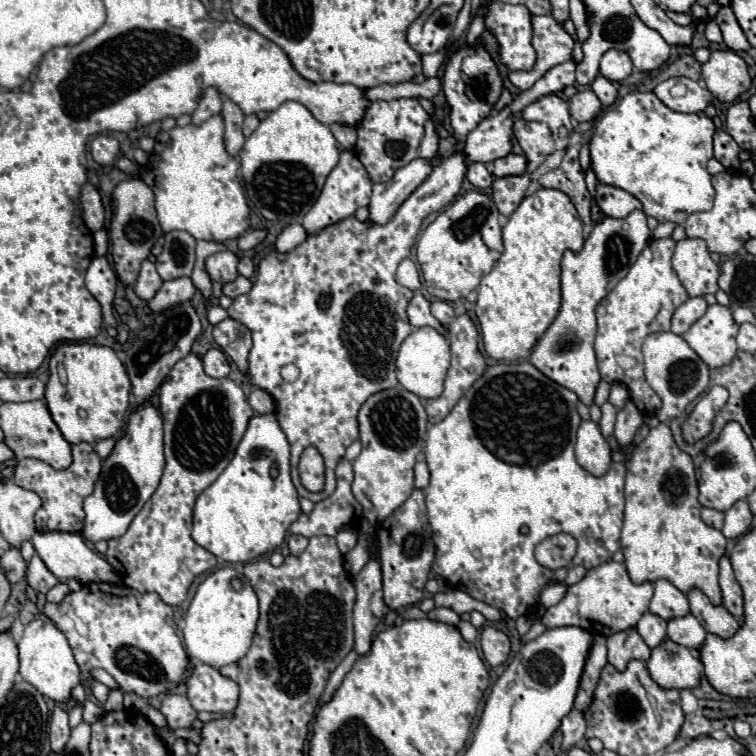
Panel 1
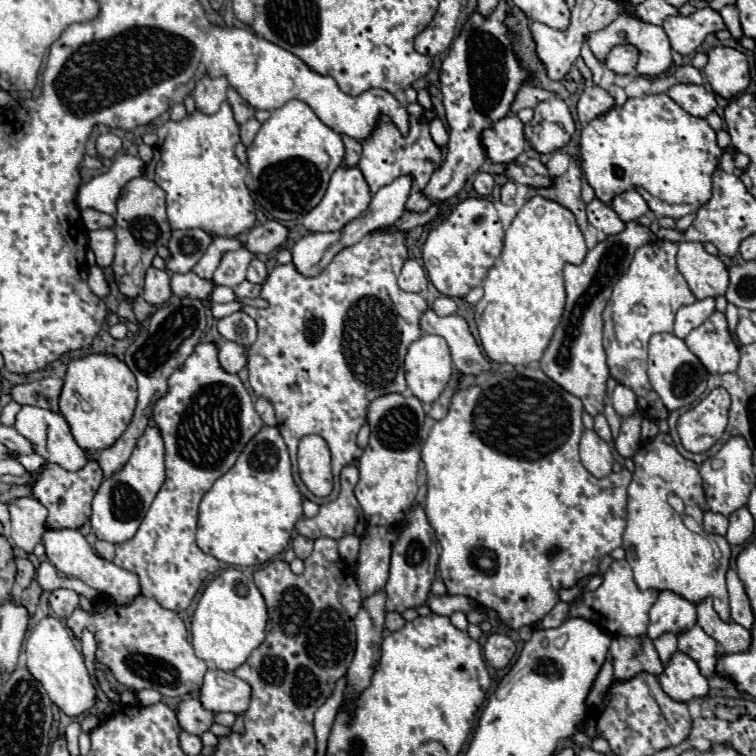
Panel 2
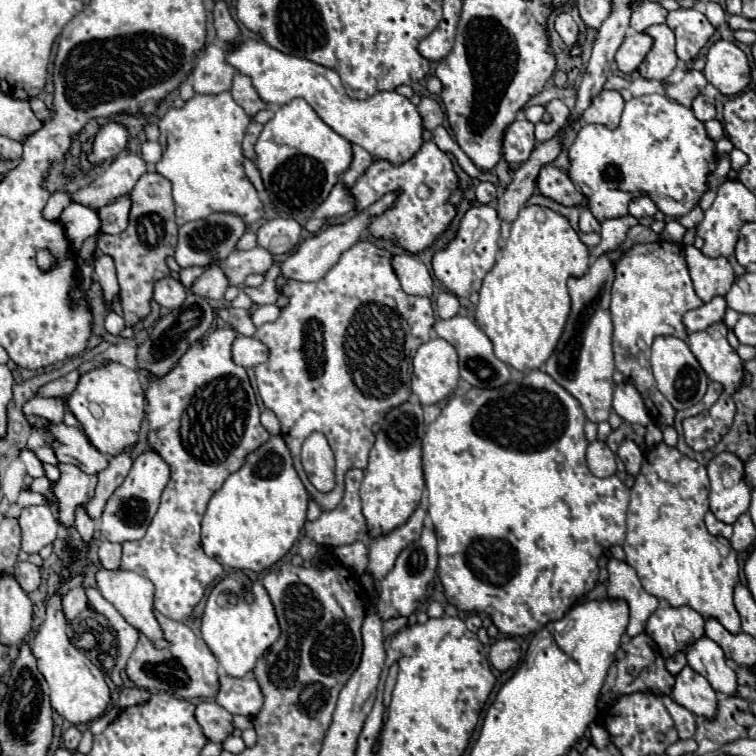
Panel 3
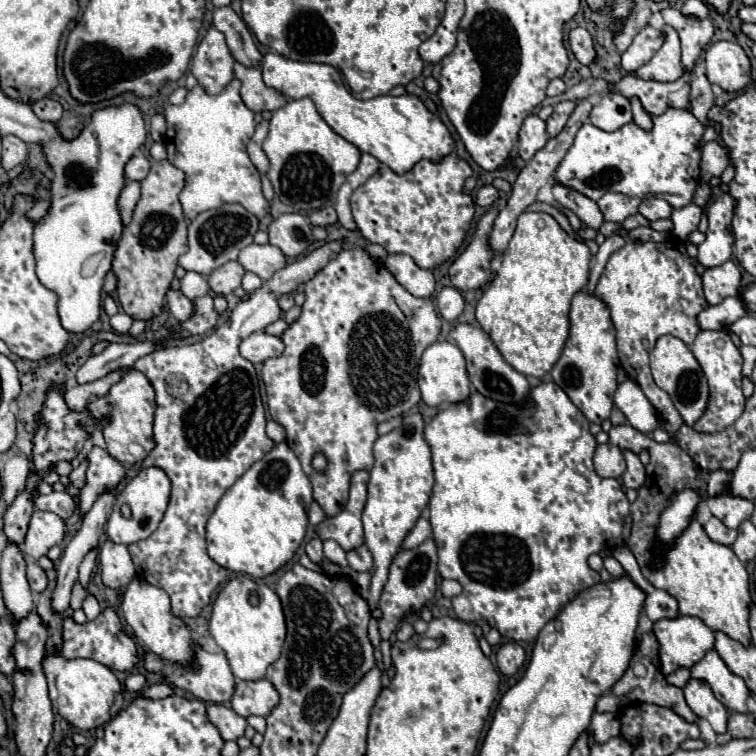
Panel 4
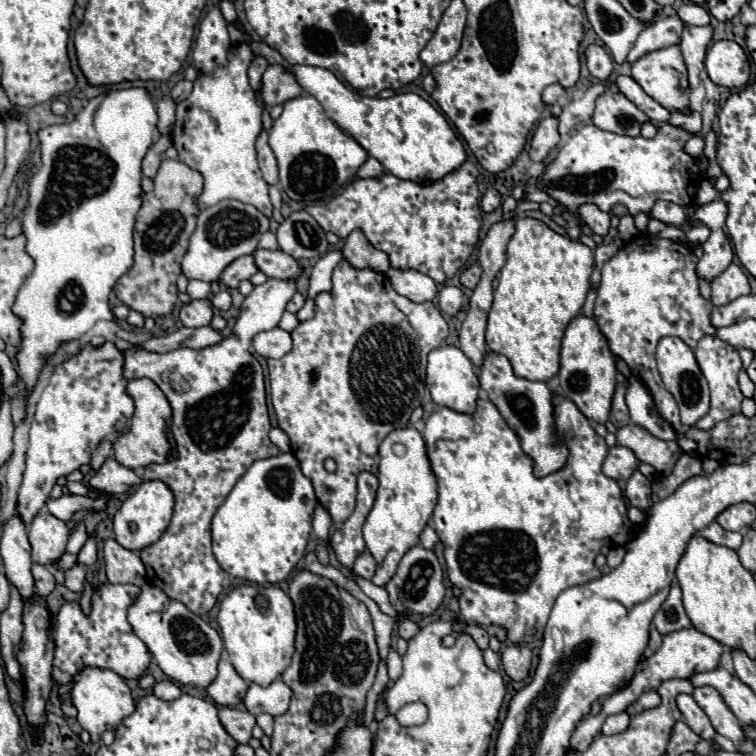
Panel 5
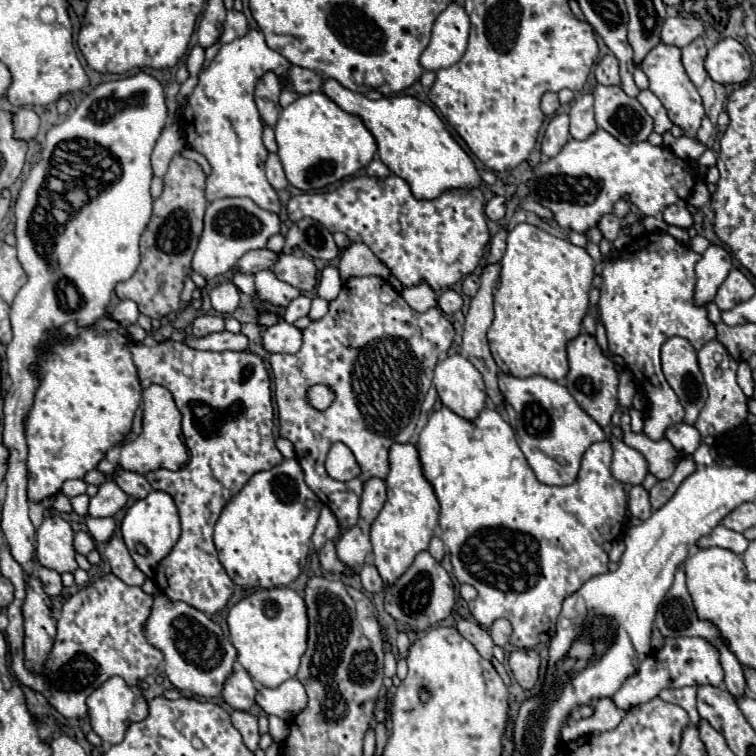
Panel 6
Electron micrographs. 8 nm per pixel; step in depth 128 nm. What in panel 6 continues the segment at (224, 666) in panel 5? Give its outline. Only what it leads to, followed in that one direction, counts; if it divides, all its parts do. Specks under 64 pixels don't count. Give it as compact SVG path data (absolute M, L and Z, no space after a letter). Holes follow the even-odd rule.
M236 662L232 674L226 678L222 686L224 702L228 702L234 710L250 710L250 706L254 706L254 696L256 696L256 686L252 678Z

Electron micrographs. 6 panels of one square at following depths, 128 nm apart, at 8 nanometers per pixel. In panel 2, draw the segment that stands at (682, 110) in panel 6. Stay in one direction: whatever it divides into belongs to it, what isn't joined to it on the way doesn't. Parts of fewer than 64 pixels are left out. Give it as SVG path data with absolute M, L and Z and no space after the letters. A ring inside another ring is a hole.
M626 4L626 12L618 14L612 24L608 24L608 26L606 26L604 30L600 30L600 32L590 34L590 36L588 36L590 50L592 50L592 54L596 56L598 62L604 62L604 58L608 56L608 52L610 52L612 46L616 46L616 44L632 44L632 46L638 48L636 72L638 72L640 76L650 76L650 78L660 76L660 74L664 74L664 72L670 68L670 64L672 64L672 48L670 48L670 44L668 44L668 36L666 36L666 32L664 32L662 26L648 24L648 22L640 20L638 16L630 14L630 10L632 10L632 4Z

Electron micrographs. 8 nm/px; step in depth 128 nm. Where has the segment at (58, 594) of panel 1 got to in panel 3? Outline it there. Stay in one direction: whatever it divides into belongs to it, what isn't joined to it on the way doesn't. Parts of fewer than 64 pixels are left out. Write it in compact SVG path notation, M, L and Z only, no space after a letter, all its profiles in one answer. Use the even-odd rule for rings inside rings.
M82 586L74 588L74 594L64 594L62 596L62 612L68 620L74 620L78 614L82 614L84 608L86 608L86 596L84 596Z

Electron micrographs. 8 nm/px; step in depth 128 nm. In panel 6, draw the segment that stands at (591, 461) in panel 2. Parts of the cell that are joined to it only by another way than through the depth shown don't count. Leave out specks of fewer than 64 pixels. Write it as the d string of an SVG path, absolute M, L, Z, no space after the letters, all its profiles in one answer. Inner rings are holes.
M608 432L608 440L612 442L614 448L614 456L610 464L612 476L624 484L642 484L644 476L648 474L648 464L644 456L638 450L626 446L620 438L614 438L610 432Z

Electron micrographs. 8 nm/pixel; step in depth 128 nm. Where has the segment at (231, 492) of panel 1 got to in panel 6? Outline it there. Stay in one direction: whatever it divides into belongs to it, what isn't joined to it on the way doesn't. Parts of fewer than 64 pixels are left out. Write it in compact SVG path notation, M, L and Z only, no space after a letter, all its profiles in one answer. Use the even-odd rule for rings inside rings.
M296 458L252 474L246 486L226 502L214 526L214 544L228 576L250 590L288 586L306 564L320 510L322 502L306 486Z

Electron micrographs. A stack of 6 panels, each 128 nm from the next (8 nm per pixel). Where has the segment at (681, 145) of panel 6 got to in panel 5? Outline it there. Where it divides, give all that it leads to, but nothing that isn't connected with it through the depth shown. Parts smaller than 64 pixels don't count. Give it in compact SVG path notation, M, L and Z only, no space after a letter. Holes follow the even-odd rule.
M608 84L608 90L596 100L596 108L592 114L592 124L600 130L638 136L640 126L648 120L648 116L636 108L616 86ZM692 136L692 138L686 142L684 150L686 150L692 158L700 158L702 152L704 152L704 138L702 138L702 136Z

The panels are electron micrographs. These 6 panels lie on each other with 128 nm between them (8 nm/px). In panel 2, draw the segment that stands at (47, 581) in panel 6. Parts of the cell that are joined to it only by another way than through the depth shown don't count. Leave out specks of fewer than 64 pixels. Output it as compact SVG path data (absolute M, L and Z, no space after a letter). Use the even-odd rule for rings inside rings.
M16 558L16 566L18 566L18 572L16 572L16 582L22 586L22 588L28 588L28 584L32 582L34 578L34 566L28 558Z

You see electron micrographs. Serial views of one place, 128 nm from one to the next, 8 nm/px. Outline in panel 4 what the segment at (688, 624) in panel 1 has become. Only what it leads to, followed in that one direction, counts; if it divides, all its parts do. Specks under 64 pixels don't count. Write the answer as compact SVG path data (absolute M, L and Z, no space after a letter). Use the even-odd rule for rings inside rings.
M710 650L704 654L702 660L698 660L690 668L692 678L706 680L714 692L714 696L734 712L748 712L746 698L748 698L748 686L744 680L730 672L730 668L724 664L724 660L718 656L716 650Z

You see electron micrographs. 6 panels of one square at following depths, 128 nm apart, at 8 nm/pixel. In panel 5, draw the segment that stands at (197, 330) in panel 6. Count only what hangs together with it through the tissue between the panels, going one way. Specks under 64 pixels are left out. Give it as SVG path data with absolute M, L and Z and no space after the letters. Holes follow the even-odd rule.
M190 300L188 304L180 304L180 322L188 328L208 326L212 320L212 304L210 300Z

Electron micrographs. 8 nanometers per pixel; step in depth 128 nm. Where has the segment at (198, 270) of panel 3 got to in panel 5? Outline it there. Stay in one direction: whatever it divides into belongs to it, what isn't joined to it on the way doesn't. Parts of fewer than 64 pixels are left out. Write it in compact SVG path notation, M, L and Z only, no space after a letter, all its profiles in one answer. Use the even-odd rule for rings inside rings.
M190 280L188 282L188 288L186 288L186 294L190 298L208 298L210 296L210 284L204 282L204 280Z

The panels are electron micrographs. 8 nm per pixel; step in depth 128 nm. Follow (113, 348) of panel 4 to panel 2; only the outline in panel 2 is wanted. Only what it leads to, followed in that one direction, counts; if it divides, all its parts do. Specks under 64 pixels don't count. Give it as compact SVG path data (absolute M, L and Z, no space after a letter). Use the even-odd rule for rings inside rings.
M40 378L26 384L16 384L10 388L10 396L18 404L30 404L40 408L52 408L58 412L58 396L60 396L60 378Z

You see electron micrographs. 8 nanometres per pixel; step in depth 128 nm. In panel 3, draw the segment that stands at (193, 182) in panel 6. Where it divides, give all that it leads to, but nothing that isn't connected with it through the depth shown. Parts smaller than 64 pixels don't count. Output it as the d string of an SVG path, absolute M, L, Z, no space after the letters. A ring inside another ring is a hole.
M146 172L136 182L134 190L128 194L132 206L128 216L128 228L118 236L100 236L98 250L108 254L116 262L116 276L120 284L120 302L124 310L126 326L134 326L150 314L152 284L160 276L170 276L166 266L166 256L174 254L178 226L174 222L174 204L172 204L172 186L158 172Z

